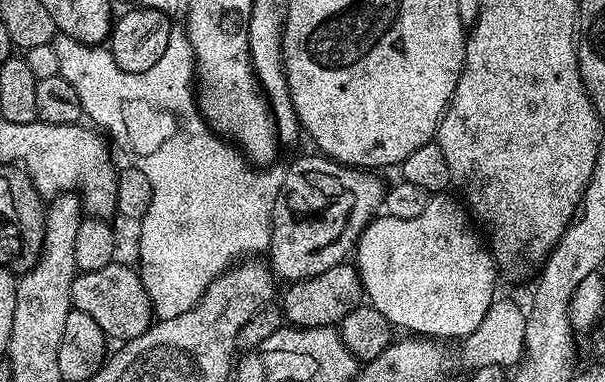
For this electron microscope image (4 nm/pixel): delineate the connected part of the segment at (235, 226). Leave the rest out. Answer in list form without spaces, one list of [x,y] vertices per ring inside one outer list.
[[[174,26],[167,38],[167,50],[163,50],[163,54],[159,57],[159,62],[155,62],[155,66],[151,66],[151,70],[143,70],[139,74],[131,74],[127,70],[119,70],[119,66],[115,62],[115,58],[109,52],[108,47],[94,46],[92,44],[83,44],[71,38],[70,36],[62,36],[60,34],[53,37],[53,49],[55,50],[55,58],[59,62],[59,70],[61,77],[67,82],[71,82],[71,86],[75,89],[75,94],[79,94],[79,102],[81,103],[82,113],[86,117],[90,116],[92,123],[114,145],[118,144],[127,155],[130,156],[132,167],[143,170],[143,174],[147,174],[147,178],[151,181],[151,206],[147,206],[147,214],[143,214],[143,218],[139,222],[141,228],[137,232],[137,252],[141,255],[141,264],[139,271],[141,273],[141,281],[149,295],[149,301],[153,307],[153,314],[157,320],[166,320],[167,318],[179,318],[179,314],[187,314],[189,310],[194,308],[203,298],[203,294],[211,286],[211,282],[215,282],[215,278],[222,276],[224,272],[228,272],[238,262],[244,261],[246,258],[256,257],[258,254],[264,253],[269,247],[269,239],[271,238],[271,226],[273,225],[273,207],[275,206],[275,198],[279,194],[279,190],[283,186],[283,178],[285,177],[285,168],[279,166],[254,166],[250,161],[246,160],[241,149],[232,143],[226,142],[222,137],[218,136],[209,126],[209,121],[204,115],[193,105],[193,86],[195,90],[195,61],[193,59],[193,51],[191,50],[191,42],[185,34],[184,27]]]

